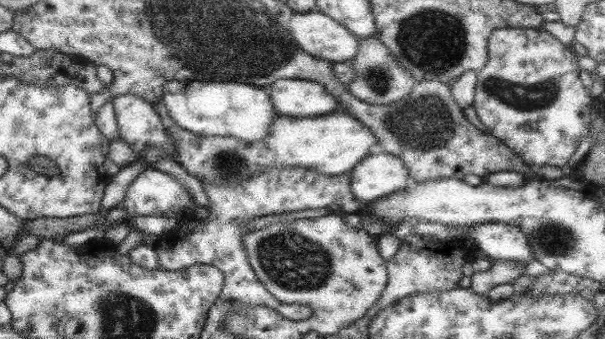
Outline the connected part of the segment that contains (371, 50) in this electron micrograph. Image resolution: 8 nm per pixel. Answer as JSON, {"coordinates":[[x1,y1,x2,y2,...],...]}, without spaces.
{"coordinates":[[376,36,358,40,356,56,352,56,352,60,348,64,350,64,352,72,354,72,354,78,352,78,350,84,346,84,346,88,354,98,358,98,358,100,362,100,366,104,384,106,384,104,400,102,416,86,416,78,390,56,388,48]]}

